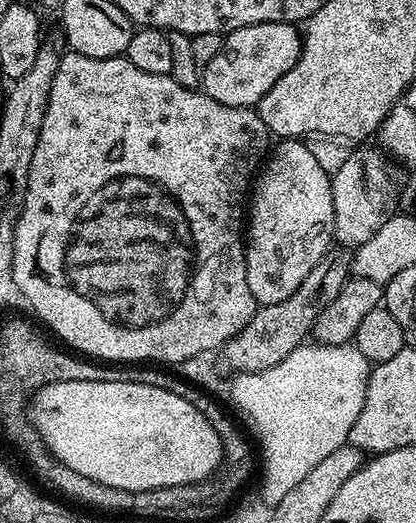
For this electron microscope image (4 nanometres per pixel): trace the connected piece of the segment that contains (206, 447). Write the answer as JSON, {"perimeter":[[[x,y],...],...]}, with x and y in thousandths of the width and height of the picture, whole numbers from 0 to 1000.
{"perimeter":[[[154,727],[151,730],[120,730],[111,738],[89,740],[79,748],[77,759],[67,769],[67,799],[77,809],[84,822],[91,824],[91,832],[106,841],[111,855],[127,864],[130,870],[149,883],[163,887],[163,895],[180,897],[183,902],[192,902],[192,910],[212,910],[212,918],[233,918],[240,925],[260,925],[260,933],[288,933],[291,937],[300,937],[310,941],[315,946],[327,946],[337,941],[346,941],[356,935],[375,935],[375,933],[406,933],[416,927],[442,927],[442,929],[464,929],[478,924],[493,924],[505,904],[512,902],[514,897],[524,899],[526,893],[536,889],[536,864],[534,864],[534,841],[531,834],[522,830],[519,818],[510,818],[510,811],[498,799],[493,799],[478,784],[471,782],[462,774],[452,763],[442,757],[423,757],[423,750],[413,750],[411,746],[397,746],[394,742],[385,742],[382,738],[368,738],[365,734],[346,734],[346,732],[303,732],[303,730],[224,730],[221,727]]]}

